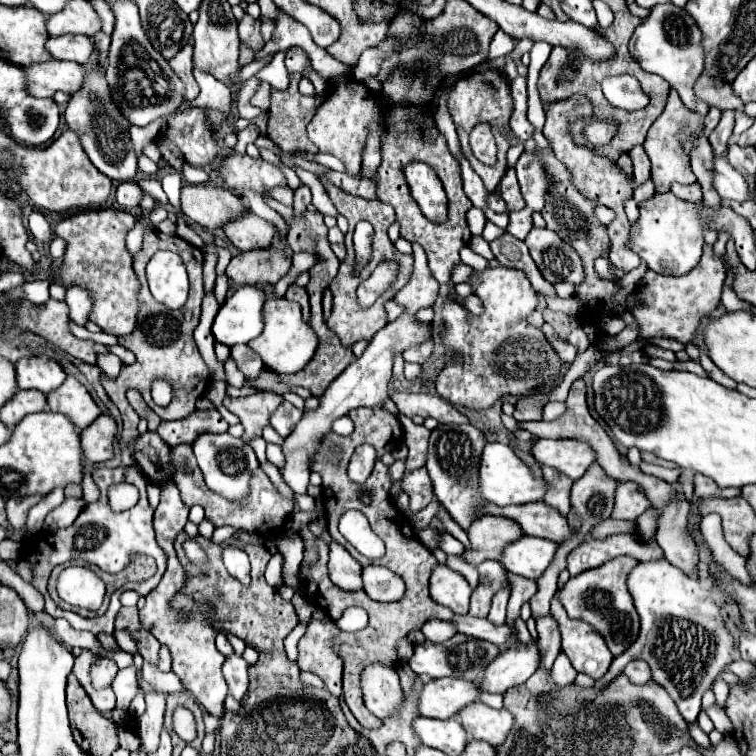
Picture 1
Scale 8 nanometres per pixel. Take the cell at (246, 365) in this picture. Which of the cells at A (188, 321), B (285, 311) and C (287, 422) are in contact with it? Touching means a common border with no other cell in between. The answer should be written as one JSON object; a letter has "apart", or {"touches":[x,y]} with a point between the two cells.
{"A":"apart","B":{"touches":[256,353]},"C":"apart"}

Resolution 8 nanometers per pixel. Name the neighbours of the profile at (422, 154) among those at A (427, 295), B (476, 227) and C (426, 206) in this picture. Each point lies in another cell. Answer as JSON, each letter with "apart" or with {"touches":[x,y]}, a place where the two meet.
{"A":{"touches":[427,260]},"B":{"touches":[466,221]},"C":{"touches":[416,200]}}

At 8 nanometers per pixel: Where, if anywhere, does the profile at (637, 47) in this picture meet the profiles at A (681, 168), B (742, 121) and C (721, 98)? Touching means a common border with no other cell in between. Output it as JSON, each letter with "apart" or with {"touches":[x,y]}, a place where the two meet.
{"A":{"touches":[684,103]},"B":"apart","C":{"touches":[696,93]}}

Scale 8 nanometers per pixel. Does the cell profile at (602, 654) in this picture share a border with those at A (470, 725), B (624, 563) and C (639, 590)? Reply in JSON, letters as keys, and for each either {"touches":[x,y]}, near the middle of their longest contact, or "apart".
{"A":"apart","B":{"touches":[586,622]},"C":{"touches":[607,670]}}

